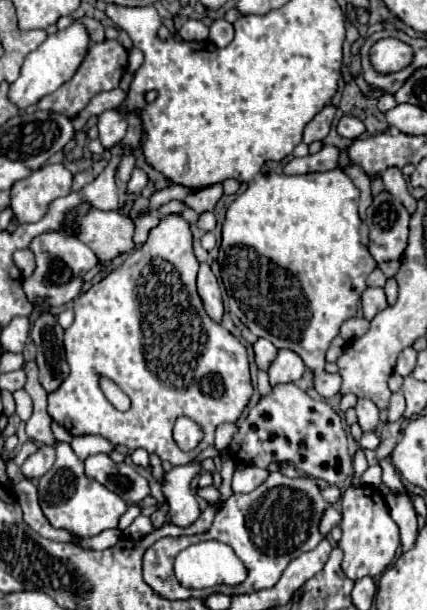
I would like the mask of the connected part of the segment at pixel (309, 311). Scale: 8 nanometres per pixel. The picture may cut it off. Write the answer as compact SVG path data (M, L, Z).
M329 170L329 172L311 172L311 174L277 174L277 172L267 172L267 174L259 174L259 178L255 176L247 190L243 194L239 194L233 204L227 208L227 216L223 222L223 240L221 240L221 248L219 248L219 266L221 266L221 280L225 284L225 290L229 294L229 306L231 312L259 338L267 338L269 342L273 342L277 348L289 348L293 352L297 352L301 356L301 360L305 362L305 366L313 372L313 388L317 390L317 394L321 398L331 398L339 392L341 386L341 376L339 374L327 374L325 372L325 352L331 344L331 340L339 334L341 324L347 318L353 318L357 314L357 304L359 298L363 294L363 290L367 288L365 280L367 276L377 268L377 262L371 258L371 254L367 252L367 248L361 246L361 238L359 238L359 214L357 214L357 206L359 206L359 188L353 184L353 180L341 170Z

